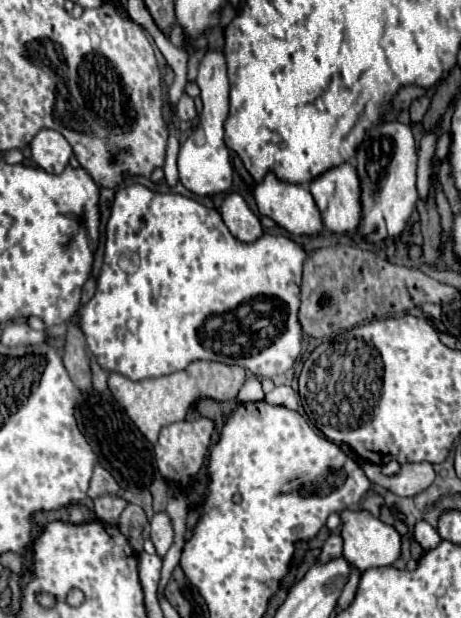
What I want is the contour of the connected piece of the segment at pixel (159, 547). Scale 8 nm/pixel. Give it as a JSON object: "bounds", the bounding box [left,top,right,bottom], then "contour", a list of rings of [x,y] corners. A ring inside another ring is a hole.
{"bounds":[150,512,174,556],"contour":[[[160,512],[160,514],[154,514],[152,518],[152,530],[150,530],[150,538],[156,546],[156,554],[158,556],[164,556],[172,544],[172,538],[174,538],[174,532],[172,532],[172,524],[170,524],[170,518],[166,512]]]}

